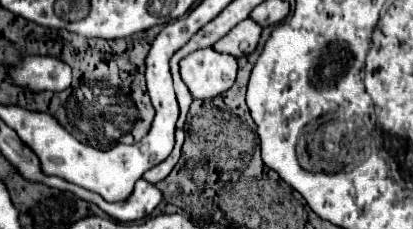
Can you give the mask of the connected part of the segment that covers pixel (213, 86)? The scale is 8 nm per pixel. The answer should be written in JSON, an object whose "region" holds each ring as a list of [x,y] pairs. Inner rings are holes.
{"region":[[[200,49],[180,61],[180,75],[194,99],[212,99],[236,81],[236,59],[214,49]]]}

